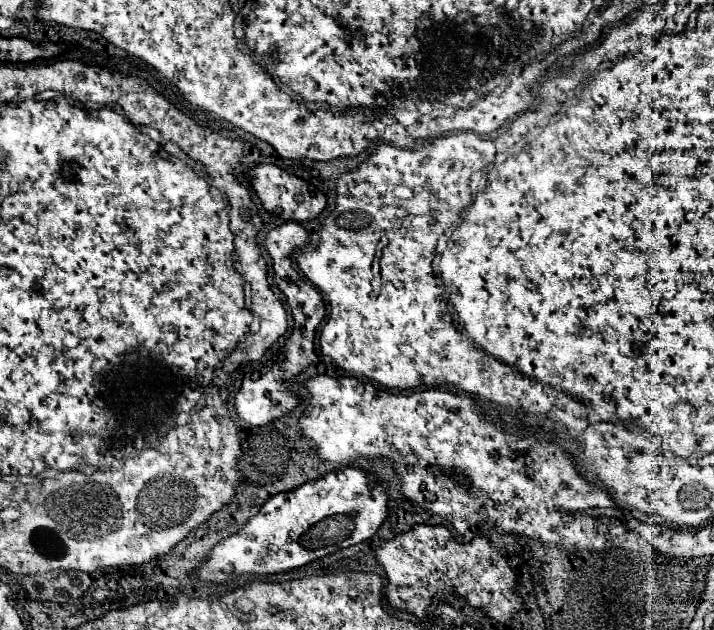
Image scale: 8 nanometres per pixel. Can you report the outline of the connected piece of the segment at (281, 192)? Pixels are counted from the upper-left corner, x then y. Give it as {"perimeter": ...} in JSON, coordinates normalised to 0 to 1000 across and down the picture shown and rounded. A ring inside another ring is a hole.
{"perimeter":[[[361,262],[350,271],[353,281],[353,297],[359,300],[361,313],[370,322],[370,332],[375,338],[395,338],[398,351],[431,351],[431,348],[443,348],[454,332],[457,332],[457,313],[454,306],[448,306],[443,297],[437,297],[434,290],[429,290],[426,284],[401,275],[398,268],[387,265],[387,262]],[[423,310],[426,319],[417,322],[412,313]]]}

